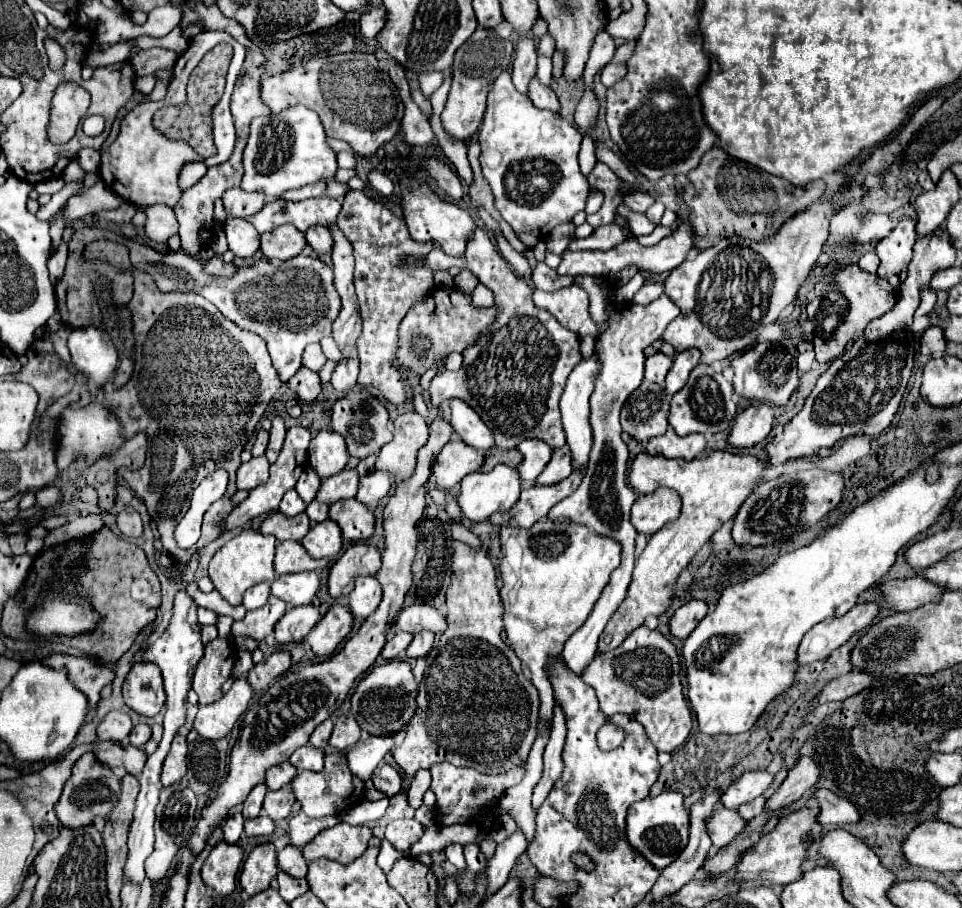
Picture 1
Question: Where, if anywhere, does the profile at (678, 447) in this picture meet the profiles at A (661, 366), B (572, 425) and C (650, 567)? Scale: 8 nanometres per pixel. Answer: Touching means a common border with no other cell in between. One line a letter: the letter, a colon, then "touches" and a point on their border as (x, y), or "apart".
A: apart
B: apart
C: touches (672, 457)

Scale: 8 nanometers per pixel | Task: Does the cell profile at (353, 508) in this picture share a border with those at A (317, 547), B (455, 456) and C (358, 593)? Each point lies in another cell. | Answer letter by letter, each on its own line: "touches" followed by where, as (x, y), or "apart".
A: touches (338, 526)
B: apart
C: apart

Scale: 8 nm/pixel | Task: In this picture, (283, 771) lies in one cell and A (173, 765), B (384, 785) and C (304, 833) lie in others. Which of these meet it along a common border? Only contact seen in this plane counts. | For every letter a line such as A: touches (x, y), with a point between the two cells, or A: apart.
A: apart
B: apart
C: apart

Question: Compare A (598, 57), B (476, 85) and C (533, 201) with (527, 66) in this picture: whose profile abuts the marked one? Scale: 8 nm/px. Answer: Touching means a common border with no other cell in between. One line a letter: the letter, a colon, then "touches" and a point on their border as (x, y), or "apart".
A: apart
B: touches (513, 57)
C: touches (514, 84)

